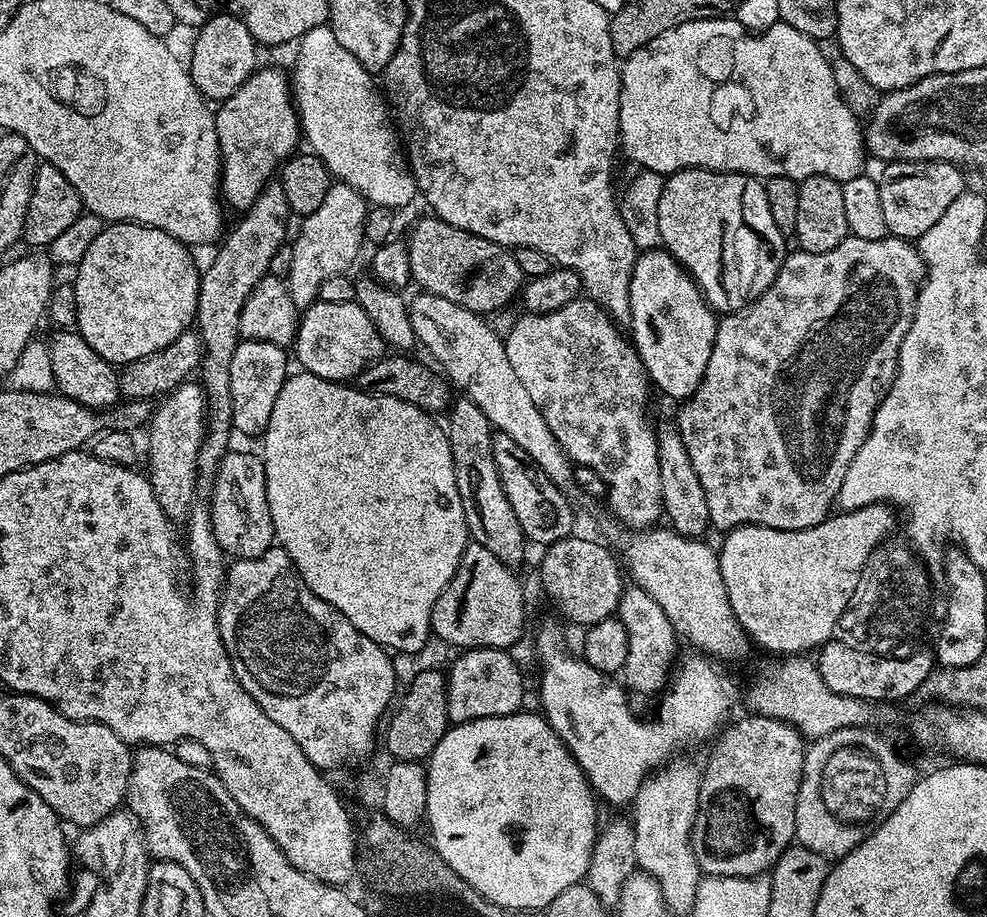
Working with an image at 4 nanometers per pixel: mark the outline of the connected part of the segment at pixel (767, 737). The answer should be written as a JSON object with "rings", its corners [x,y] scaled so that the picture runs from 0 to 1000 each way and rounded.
{"rings":[[[757,780],[751,785],[743,784],[724,804],[721,821],[711,833],[701,926],[713,955],[774,955],[786,943],[790,932],[803,924],[806,914],[806,876],[817,819],[816,804],[791,785]]]}

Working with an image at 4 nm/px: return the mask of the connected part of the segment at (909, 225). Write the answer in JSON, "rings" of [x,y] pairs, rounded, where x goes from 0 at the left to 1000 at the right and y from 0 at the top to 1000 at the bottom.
{"rings":[[[905,174],[893,183],[896,184],[890,191],[890,200],[898,246],[903,256],[911,257],[913,262],[931,262],[946,242],[950,242],[950,238],[954,238],[954,233],[958,233],[967,216],[979,208],[978,189],[956,174]]]}

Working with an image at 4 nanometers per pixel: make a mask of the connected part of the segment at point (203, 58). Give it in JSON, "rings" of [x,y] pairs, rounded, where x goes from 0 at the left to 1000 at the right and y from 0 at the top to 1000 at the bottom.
{"rings":[[[238,15],[230,16],[215,16],[208,26],[203,27],[198,36],[199,45],[195,48],[193,82],[199,97],[212,111],[222,111],[233,107],[233,103],[237,103],[237,98],[241,98],[245,89],[252,87],[261,74],[259,43],[253,37],[253,33],[249,33],[244,19]]]}

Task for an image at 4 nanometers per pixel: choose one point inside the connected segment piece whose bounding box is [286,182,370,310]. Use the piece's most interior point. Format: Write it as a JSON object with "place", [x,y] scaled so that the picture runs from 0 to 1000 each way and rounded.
{"place":[333,262]}

